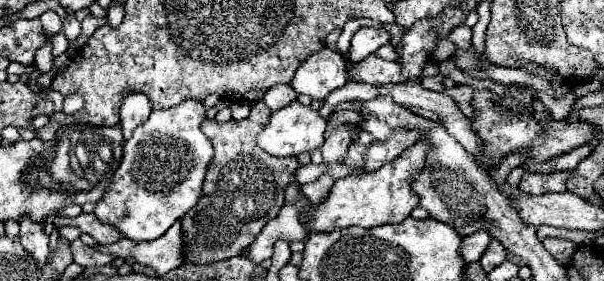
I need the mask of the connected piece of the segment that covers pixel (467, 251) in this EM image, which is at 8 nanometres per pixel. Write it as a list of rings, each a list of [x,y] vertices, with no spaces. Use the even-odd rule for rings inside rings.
[[[480,230],[466,236],[462,242],[462,258],[466,258],[466,262],[478,262],[486,252],[490,240],[492,240],[492,234],[488,230]]]

